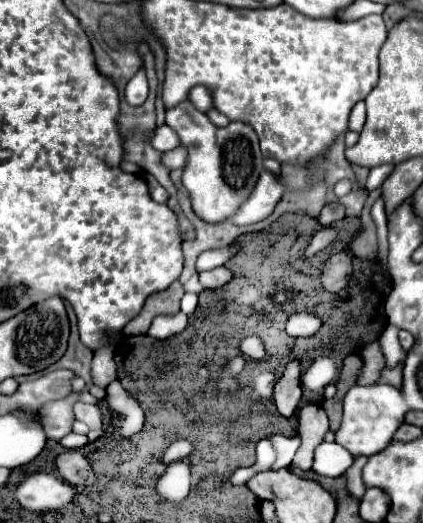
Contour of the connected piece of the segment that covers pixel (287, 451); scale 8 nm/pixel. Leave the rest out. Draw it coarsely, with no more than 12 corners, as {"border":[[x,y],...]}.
{"border":[[280,434],[266,436],[276,450],[272,470],[292,462],[300,438]]}

